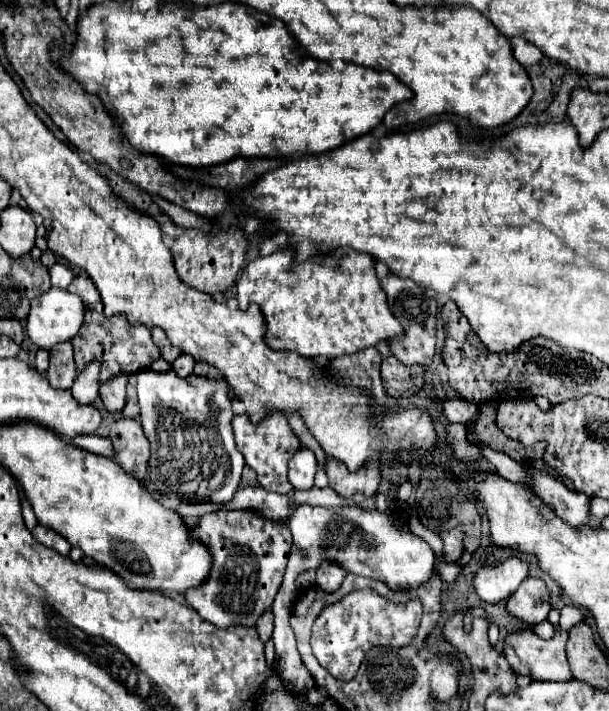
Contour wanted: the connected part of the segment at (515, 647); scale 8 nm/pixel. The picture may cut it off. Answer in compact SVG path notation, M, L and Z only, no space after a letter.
M561 627L555 629L555 635L551 639L541 639L531 629L523 629L507 635L503 655L515 673L527 675L533 681L571 681L573 675L569 669L565 645L567 645L567 631L563 631Z

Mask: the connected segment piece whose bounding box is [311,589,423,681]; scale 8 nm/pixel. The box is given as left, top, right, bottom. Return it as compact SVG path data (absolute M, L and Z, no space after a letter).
M371 589L353 591L339 603L323 609L313 625L311 647L321 663L335 679L351 681L371 647L405 647L417 633L421 623L421 605L417 599L407 603L389 603Z

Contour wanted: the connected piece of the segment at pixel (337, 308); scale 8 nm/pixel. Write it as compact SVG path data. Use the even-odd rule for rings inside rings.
M279 249L269 257L257 257L251 261L241 279L237 281L239 291L239 305L249 307L249 303L257 303L265 315L267 321L267 345L275 351L297 351L301 355L313 355L313 357L325 357L335 359L343 355L357 353L367 347L375 347L381 341L395 339L403 335L401 323L393 317L387 305L385 291L381 289L381 283L375 273L375 263L369 259L369 253L351 253L345 257L339 257L339 251L325 257L325 261L305 261L291 269L293 251L291 249Z

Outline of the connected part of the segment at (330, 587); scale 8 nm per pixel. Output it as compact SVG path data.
M323 561L323 565L317 569L317 587L321 587L325 593L335 593L347 573L343 573L343 569L339 569L339 565L335 565L333 561Z

